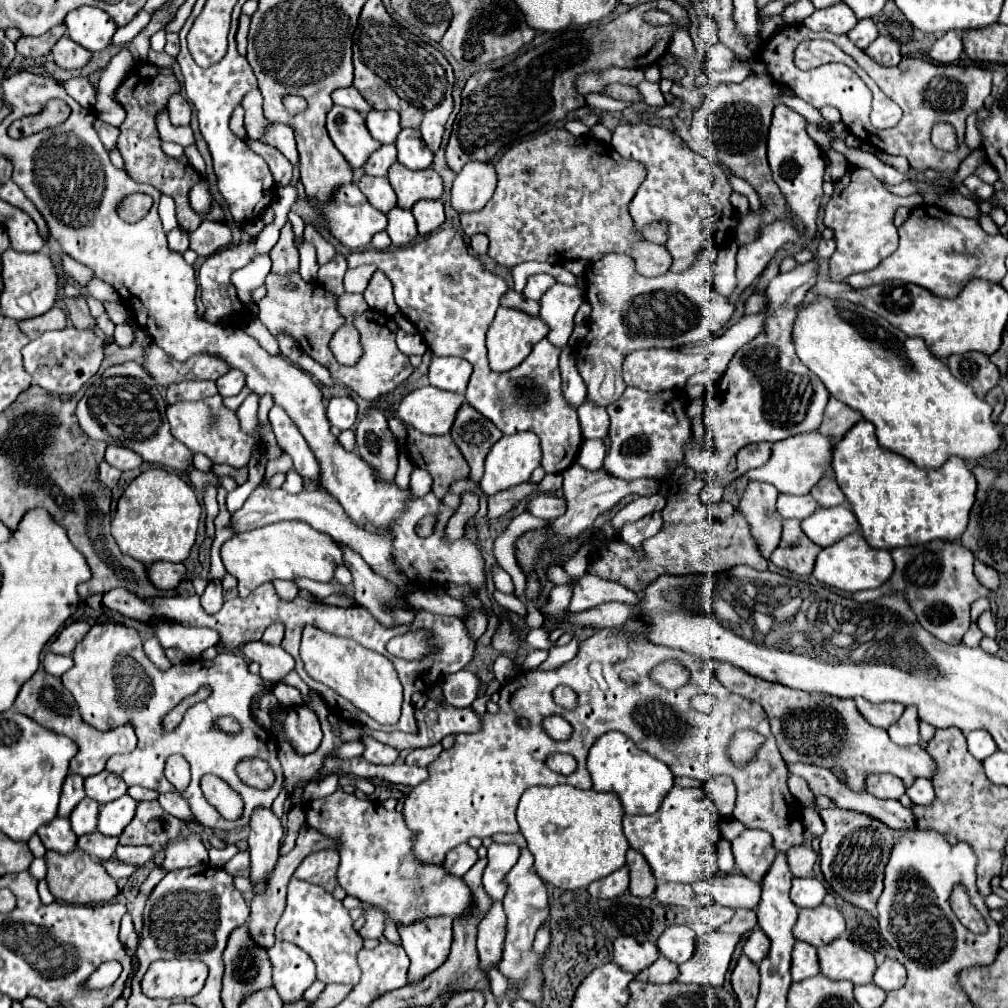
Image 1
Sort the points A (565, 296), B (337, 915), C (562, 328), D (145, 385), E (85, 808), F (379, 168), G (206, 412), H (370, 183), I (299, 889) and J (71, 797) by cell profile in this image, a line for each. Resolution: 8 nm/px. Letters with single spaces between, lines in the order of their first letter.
A C
B I
D
E
F
G
H
J

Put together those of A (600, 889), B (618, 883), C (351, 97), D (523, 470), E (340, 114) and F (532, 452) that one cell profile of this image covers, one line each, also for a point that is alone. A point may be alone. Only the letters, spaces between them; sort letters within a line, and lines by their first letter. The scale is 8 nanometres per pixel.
A B
C
D F
E

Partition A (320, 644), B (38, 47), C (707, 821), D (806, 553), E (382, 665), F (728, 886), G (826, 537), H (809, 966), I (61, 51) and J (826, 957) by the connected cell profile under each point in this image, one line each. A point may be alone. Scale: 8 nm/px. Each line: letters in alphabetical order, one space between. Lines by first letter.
A E
B
C
D
F
G
H
I
J

